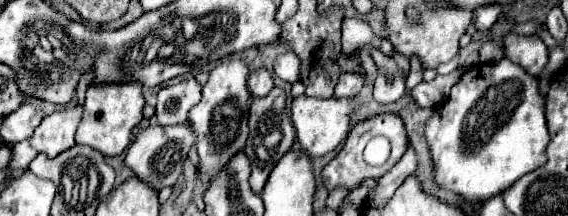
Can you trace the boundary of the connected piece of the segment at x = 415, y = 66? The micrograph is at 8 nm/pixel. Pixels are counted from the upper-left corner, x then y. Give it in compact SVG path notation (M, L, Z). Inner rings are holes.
M412 58L412 64L410 64L412 68L410 68L410 76L408 76L408 80L406 80L406 86L408 88L414 88L414 86L418 86L420 82L424 82L424 76L422 76L422 70L420 70L420 64L418 64L418 60L416 58Z

